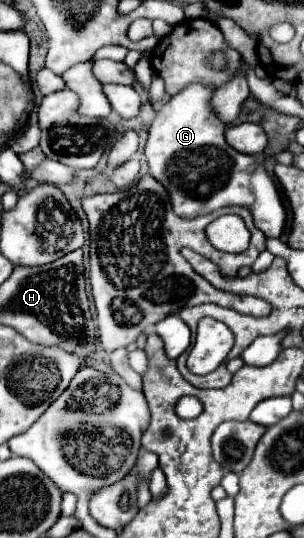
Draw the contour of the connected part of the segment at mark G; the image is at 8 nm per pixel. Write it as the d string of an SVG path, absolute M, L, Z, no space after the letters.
M189 85L173 95L153 119L147 131L145 157L149 173L167 189L179 217L193 219L227 205L241 205L255 217L265 237L281 237L287 223L287 209L267 169L253 155L231 149L225 141L225 125L213 115L209 99L215 87Z

